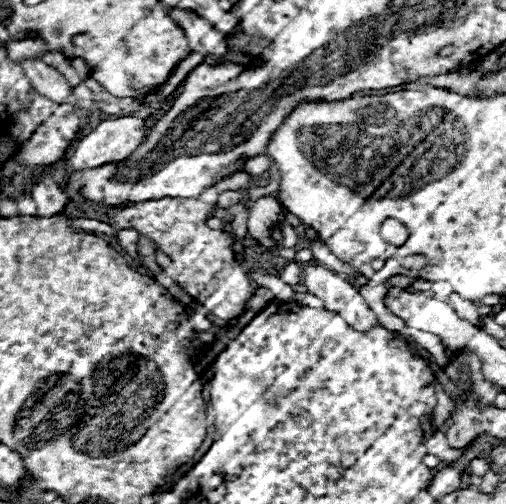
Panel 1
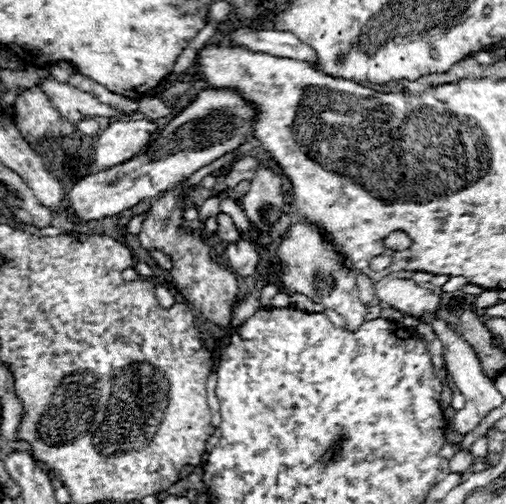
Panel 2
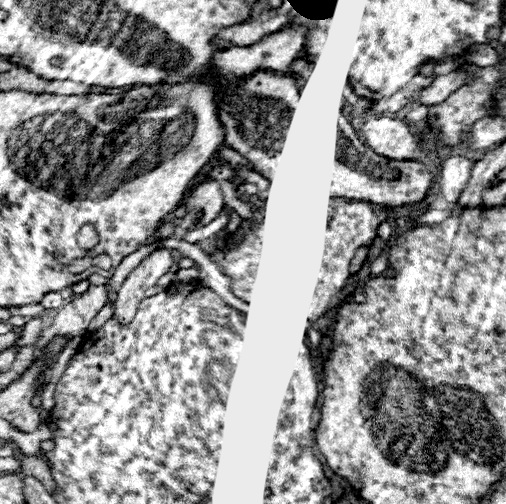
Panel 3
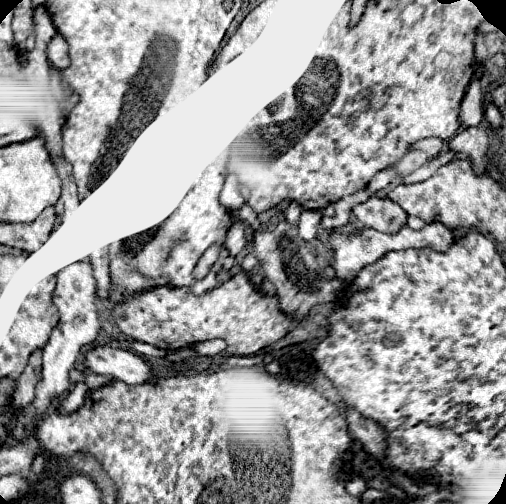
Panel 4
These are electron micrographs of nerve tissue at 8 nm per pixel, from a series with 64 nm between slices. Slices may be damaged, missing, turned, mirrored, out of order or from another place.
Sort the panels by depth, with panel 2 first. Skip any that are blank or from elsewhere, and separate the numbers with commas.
2, 3, 1, 4

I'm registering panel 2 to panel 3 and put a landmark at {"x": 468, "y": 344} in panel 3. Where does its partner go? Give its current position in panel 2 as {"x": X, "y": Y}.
{"x": 64, "y": 334}

